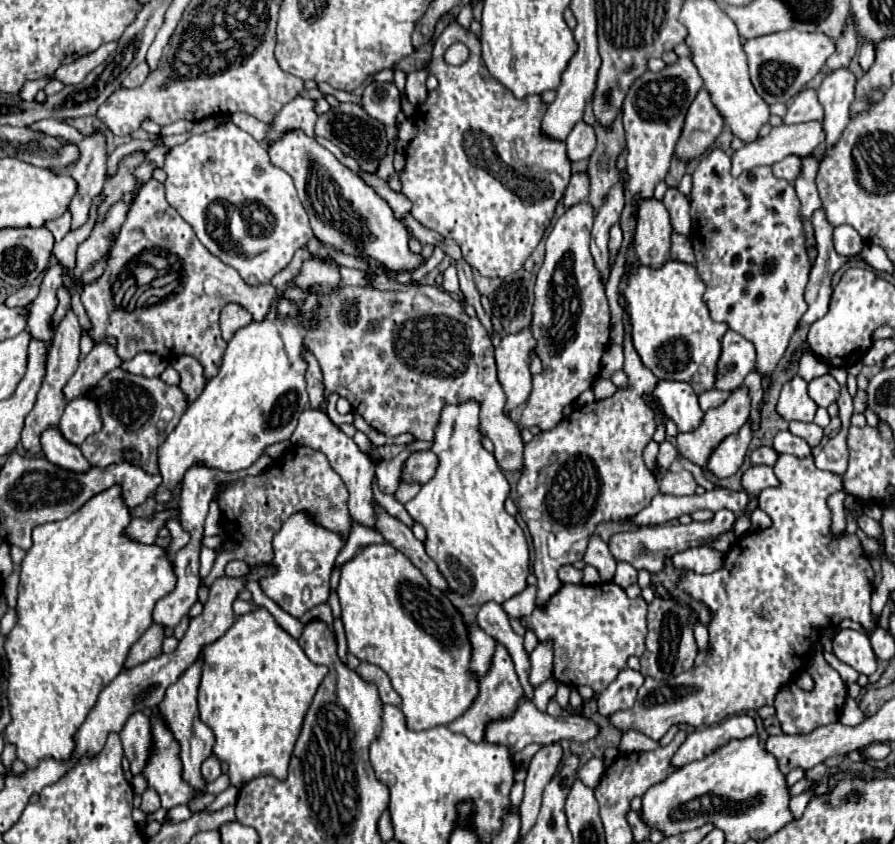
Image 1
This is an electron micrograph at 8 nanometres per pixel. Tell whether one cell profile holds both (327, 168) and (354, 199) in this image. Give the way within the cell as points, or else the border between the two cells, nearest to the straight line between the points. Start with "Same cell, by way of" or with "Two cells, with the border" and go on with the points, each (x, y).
Same cell, by way of (355, 196)

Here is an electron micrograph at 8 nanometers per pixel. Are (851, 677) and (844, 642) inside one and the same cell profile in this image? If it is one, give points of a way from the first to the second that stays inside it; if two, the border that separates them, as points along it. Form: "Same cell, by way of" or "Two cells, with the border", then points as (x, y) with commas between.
Two cells, with the border (833, 651), (840, 661), (852, 666), (860, 675)

